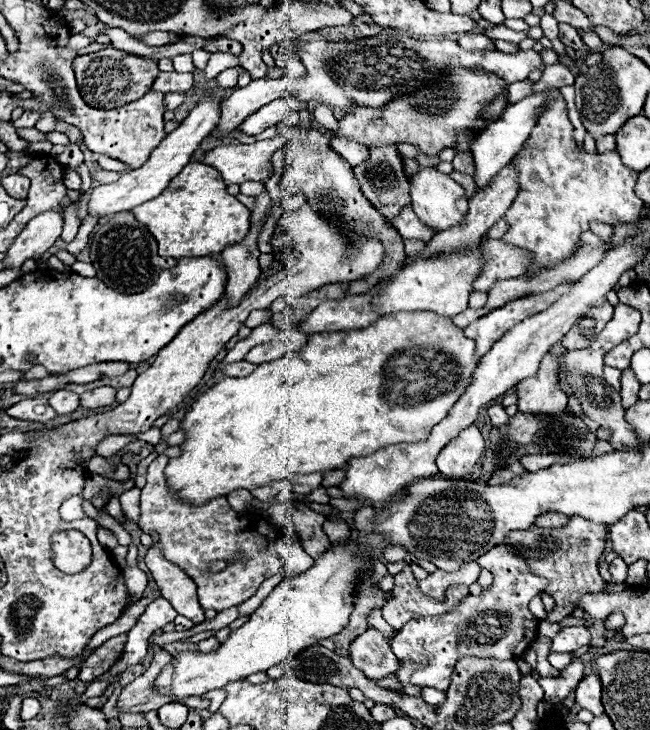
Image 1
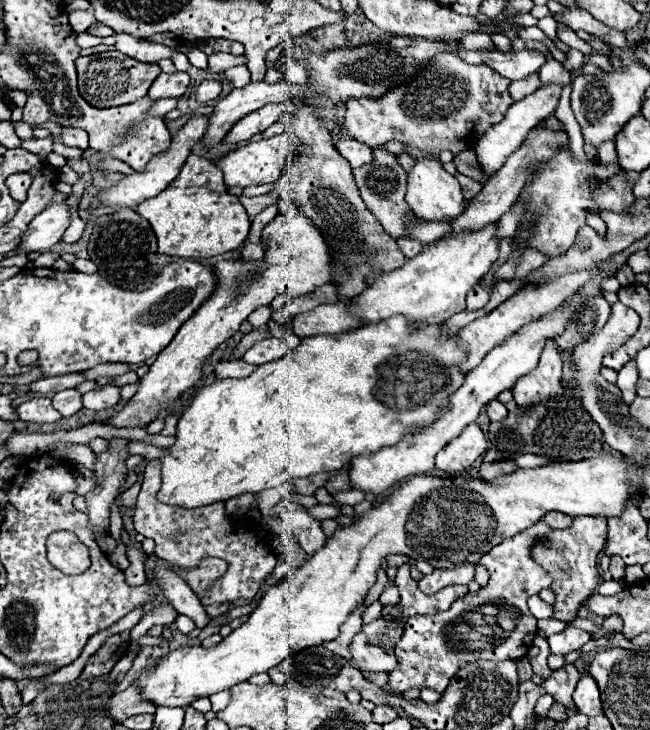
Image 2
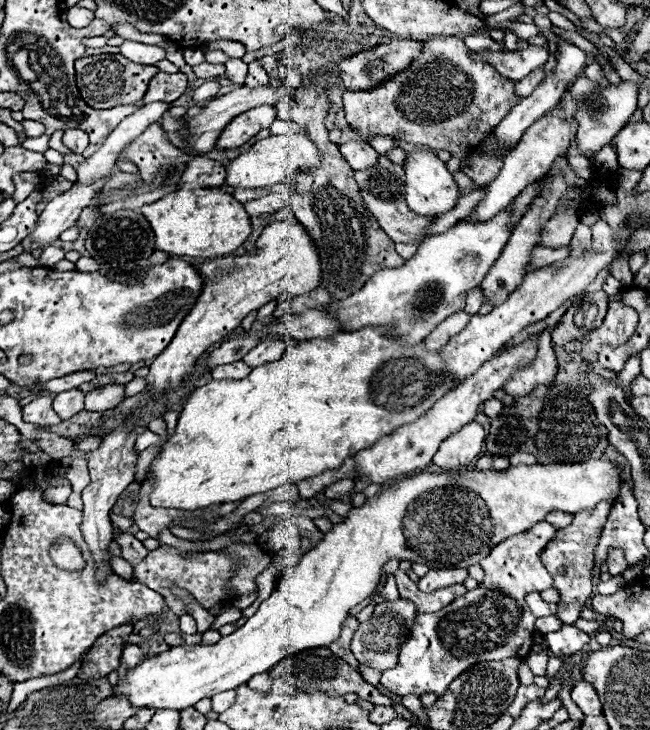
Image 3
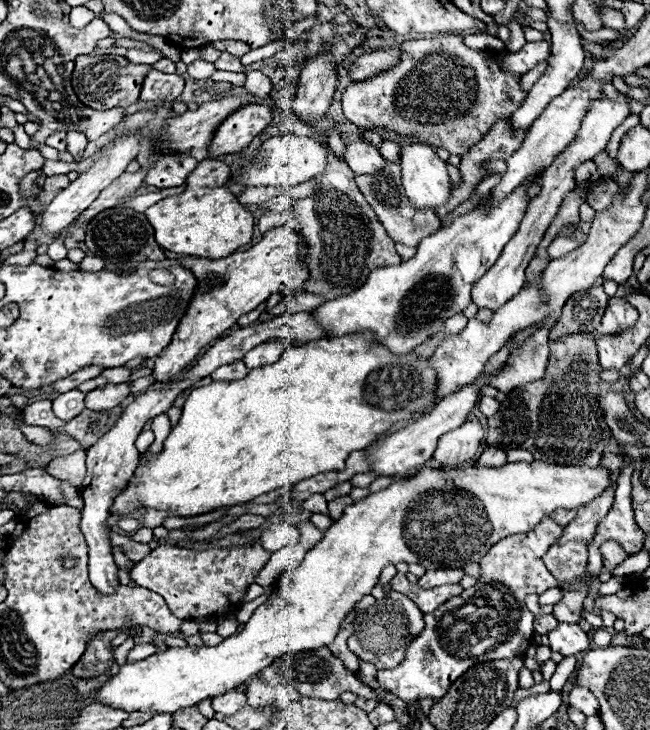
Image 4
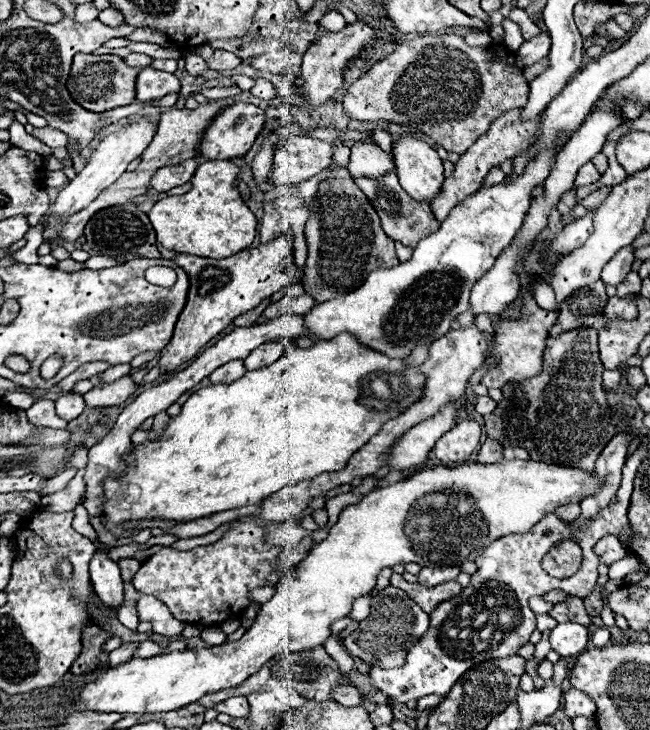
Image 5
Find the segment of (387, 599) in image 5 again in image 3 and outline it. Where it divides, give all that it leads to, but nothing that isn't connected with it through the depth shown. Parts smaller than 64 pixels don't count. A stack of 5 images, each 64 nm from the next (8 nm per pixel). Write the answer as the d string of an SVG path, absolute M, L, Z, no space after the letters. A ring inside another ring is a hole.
M404 598L392 600L392 602L380 602L374 608L374 616L360 624L360 628L356 630L354 638L352 638L352 654L358 658L360 664L372 666L376 670L390 670L396 666L398 656L400 656L400 646L408 640L410 634L410 622L406 620L406 616L398 616L398 614L414 614L416 618L416 606Z

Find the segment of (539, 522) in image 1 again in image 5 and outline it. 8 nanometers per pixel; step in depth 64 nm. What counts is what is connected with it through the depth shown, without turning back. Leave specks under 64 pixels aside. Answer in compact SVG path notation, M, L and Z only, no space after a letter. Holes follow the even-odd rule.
M566 504L560 506L558 510L554 510L554 514L558 514L558 518L564 518L566 522L572 522L580 516L580 504Z

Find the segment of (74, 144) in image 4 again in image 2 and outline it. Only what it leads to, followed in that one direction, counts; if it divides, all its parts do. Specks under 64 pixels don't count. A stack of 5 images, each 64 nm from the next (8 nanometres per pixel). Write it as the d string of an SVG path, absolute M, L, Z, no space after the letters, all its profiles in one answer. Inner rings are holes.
M62 128L62 142L66 146L86 150L88 148L88 134L84 130L76 130L76 128Z

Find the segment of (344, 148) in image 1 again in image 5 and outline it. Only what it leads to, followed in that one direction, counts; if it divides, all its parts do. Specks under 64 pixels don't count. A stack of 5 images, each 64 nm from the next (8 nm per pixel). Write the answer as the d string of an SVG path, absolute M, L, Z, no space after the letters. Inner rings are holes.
M356 142L352 144L352 156L348 170L354 178L382 178L390 170L394 170L392 156L380 150L376 144L366 144L366 142Z

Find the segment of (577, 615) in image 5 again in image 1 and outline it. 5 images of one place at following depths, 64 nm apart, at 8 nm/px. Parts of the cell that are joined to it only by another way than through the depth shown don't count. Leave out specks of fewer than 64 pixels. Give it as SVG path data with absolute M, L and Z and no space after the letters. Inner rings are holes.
M572 516L570 522L562 530L540 530L540 528L530 528L530 530L516 530L510 534L504 542L510 542L526 554L526 562L534 568L534 572L542 578L548 578L548 586L544 592L548 592L556 608L548 614L548 622L560 622L566 616L572 616L578 600L588 594L588 592L602 592L604 580L598 574L598 562L604 552L604 542L606 542L606 526L604 524L594 524L586 518Z

